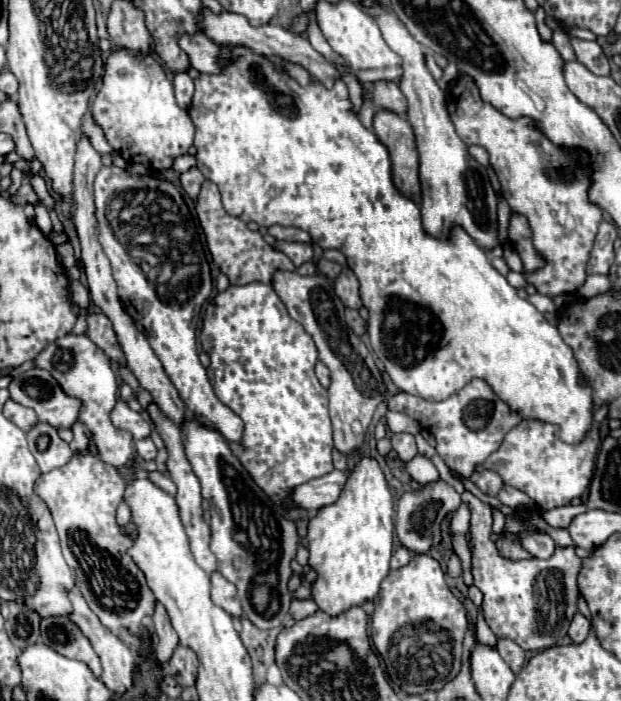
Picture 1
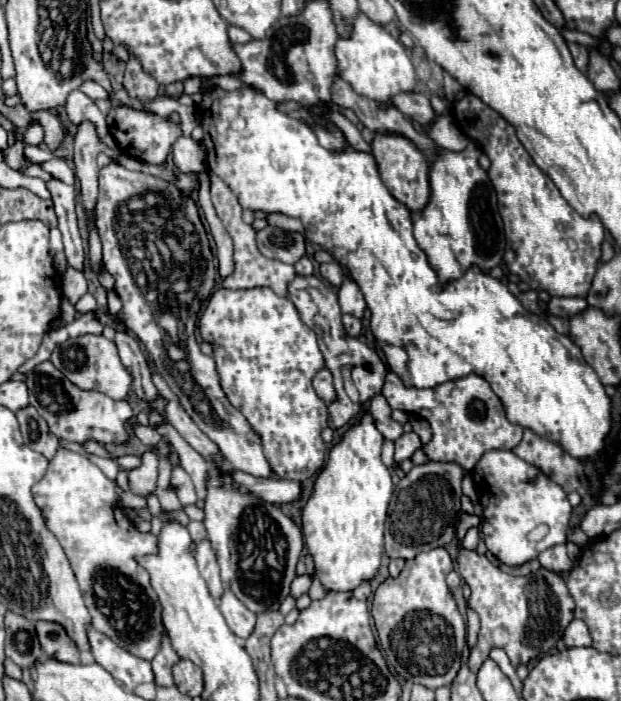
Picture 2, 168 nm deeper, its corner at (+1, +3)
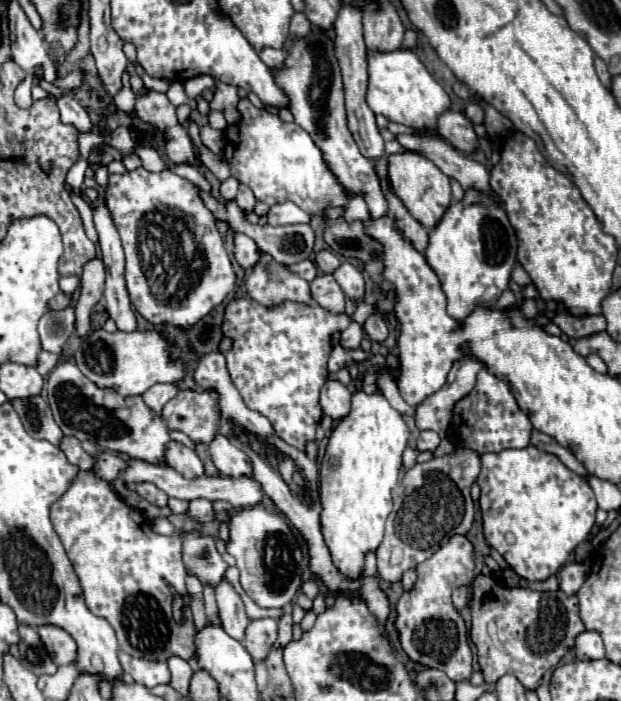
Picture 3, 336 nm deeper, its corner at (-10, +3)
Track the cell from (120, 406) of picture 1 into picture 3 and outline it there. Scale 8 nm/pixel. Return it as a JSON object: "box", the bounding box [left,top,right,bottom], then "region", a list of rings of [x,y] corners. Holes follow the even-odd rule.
{"box":[165,440,203,478],"region":[[[169,440],[165,444],[165,462],[177,472],[183,472],[183,476],[187,478],[203,476],[203,462],[197,458],[197,454],[191,448],[187,448],[181,442]]]}

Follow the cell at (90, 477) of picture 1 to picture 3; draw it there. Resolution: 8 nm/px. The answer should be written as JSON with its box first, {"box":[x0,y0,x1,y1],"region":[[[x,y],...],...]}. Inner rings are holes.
{"box":[51,436,195,658],"region":[[[65,436],[61,450],[67,460],[79,468],[79,474],[67,492],[51,504],[51,520],[81,580],[87,608],[113,626],[121,650],[135,658],[193,658],[195,626],[191,624],[191,612],[185,606],[187,624],[173,620],[173,592],[167,586],[173,584],[187,600],[181,538],[161,534],[147,536],[141,512],[125,504],[107,480],[93,474],[95,458],[81,448],[79,440]]]}

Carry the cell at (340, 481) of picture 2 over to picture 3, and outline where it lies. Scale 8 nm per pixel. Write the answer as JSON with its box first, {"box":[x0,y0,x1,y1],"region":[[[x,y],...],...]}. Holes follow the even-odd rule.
{"box":[319,392,409,580],"region":[[[355,392],[351,398],[351,412],[345,416],[333,430],[327,452],[321,462],[319,470],[319,482],[321,482],[321,532],[325,538],[325,544],[331,552],[333,564],[339,568],[339,572],[351,580],[357,580],[365,568],[365,556],[369,552],[375,552],[383,540],[385,520],[391,514],[393,498],[391,490],[399,482],[399,466],[401,466],[401,454],[407,448],[409,430],[403,420],[403,416],[389,406],[383,394],[365,394]]]}

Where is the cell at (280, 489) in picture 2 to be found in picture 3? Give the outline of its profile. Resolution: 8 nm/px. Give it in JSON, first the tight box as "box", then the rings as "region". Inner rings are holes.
{"box":[123,460,265,508],"region":[[[133,460],[129,462],[127,470],[123,470],[123,478],[127,484],[137,484],[137,482],[151,482],[155,486],[159,486],[167,496],[171,498],[181,498],[181,500],[197,500],[197,498],[207,498],[207,500],[225,500],[229,502],[233,508],[245,508],[245,506],[255,506],[263,500],[265,492],[261,488],[261,484],[251,478],[251,476],[239,476],[239,478],[231,478],[231,476],[199,476],[199,478],[185,478],[183,474],[179,474],[177,470],[169,468],[169,466],[155,466],[143,460]]]}

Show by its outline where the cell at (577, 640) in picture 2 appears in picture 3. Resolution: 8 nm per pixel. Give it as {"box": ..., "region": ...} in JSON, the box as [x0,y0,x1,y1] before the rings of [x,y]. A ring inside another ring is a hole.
{"box":[575,630,605,660],"region":[[[585,630],[577,636],[575,642],[575,654],[577,660],[597,660],[605,656],[605,648],[603,648],[603,640],[595,630]]]}

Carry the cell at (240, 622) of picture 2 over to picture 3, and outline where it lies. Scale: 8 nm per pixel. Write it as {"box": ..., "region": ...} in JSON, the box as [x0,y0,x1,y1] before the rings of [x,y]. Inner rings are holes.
{"box":[243,618,277,662],"region":[[[273,618],[251,620],[245,630],[243,646],[247,648],[247,652],[255,662],[265,660],[267,648],[271,648],[271,644],[275,642],[275,636],[277,636],[277,620]]]}

